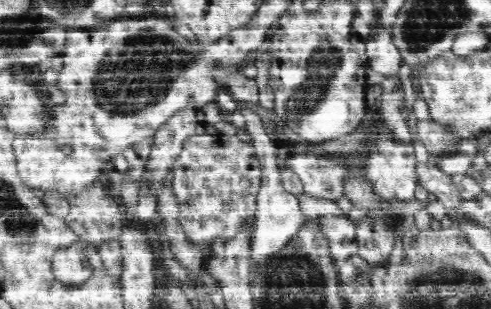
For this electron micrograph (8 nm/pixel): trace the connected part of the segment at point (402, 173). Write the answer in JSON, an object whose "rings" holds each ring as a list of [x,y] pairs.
{"rings":[[[381,129],[377,145],[369,155],[365,167],[361,167],[360,173],[369,179],[369,183],[375,187],[374,191],[381,199],[396,197],[401,201],[409,201],[415,193],[415,183],[417,183],[417,161],[413,157],[413,145],[395,143]]]}

